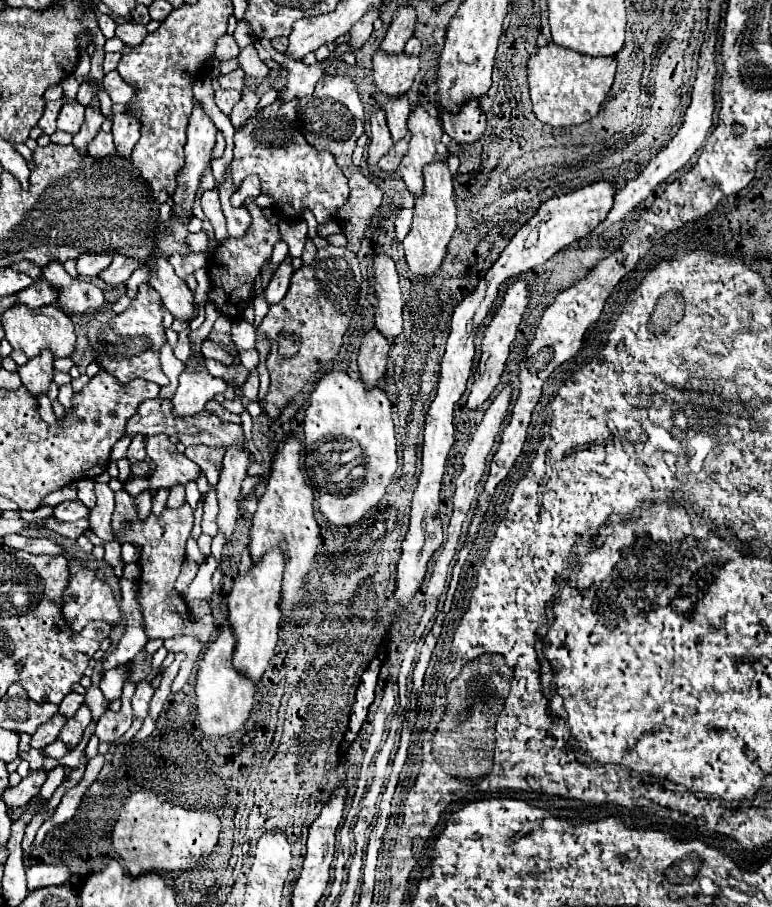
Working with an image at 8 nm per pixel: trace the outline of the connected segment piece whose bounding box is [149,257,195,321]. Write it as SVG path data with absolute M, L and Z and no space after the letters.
M157 257L155 263L157 263L157 277L153 275L149 285L159 291L163 305L169 309L169 313L175 319L189 321L189 317L195 311L195 297L193 297L191 289L187 287L187 283L183 279L179 279L175 275L173 267L169 265L169 261L165 257Z

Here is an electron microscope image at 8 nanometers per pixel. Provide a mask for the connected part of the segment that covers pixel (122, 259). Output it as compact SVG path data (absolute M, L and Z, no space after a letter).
M113 255L113 263L107 267L107 271L103 271L103 275L99 275L99 279L107 285L121 285L131 277L135 269L139 269L135 259L127 259L127 255Z

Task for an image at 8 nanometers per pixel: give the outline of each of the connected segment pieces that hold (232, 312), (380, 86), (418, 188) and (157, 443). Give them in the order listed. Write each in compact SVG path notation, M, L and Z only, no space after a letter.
M251 199L245 201L247 209L253 217L251 229L247 231L247 235L243 239L229 239L225 243L221 243L213 255L209 255L209 279L211 279L211 301L217 305L217 309L227 315L229 319L237 317L237 303L239 303L239 311L243 307L245 301L249 301L253 297L253 281L261 269L261 263L265 259L271 257L273 245L279 241L279 229L277 225L271 225L263 213L261 207L257 207Z
M377 51L373 55L373 79L375 89L389 95L399 97L409 91L413 79L419 71L419 57L409 55L387 55Z
M413 107L411 117L409 117L409 131L411 131L411 141L409 141L409 151L403 157L403 163L399 165L403 181L407 189L419 197L423 195L423 167L427 163L435 161L447 161L449 151L441 143L441 123L437 117L429 115L423 107Z
M157 435L147 439L147 455L153 461L153 475L149 477L149 489L171 487L175 483L187 483L189 479L197 479L199 465L187 459L183 453L175 449L167 435Z

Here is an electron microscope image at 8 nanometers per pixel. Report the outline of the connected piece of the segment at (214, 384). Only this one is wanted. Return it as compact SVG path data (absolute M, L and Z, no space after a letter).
M183 371L179 375L179 387L171 397L173 415L191 417L203 411L205 403L211 401L215 395L225 393L225 389L227 389L227 383L219 377L209 375L207 371L201 371L201 373Z

